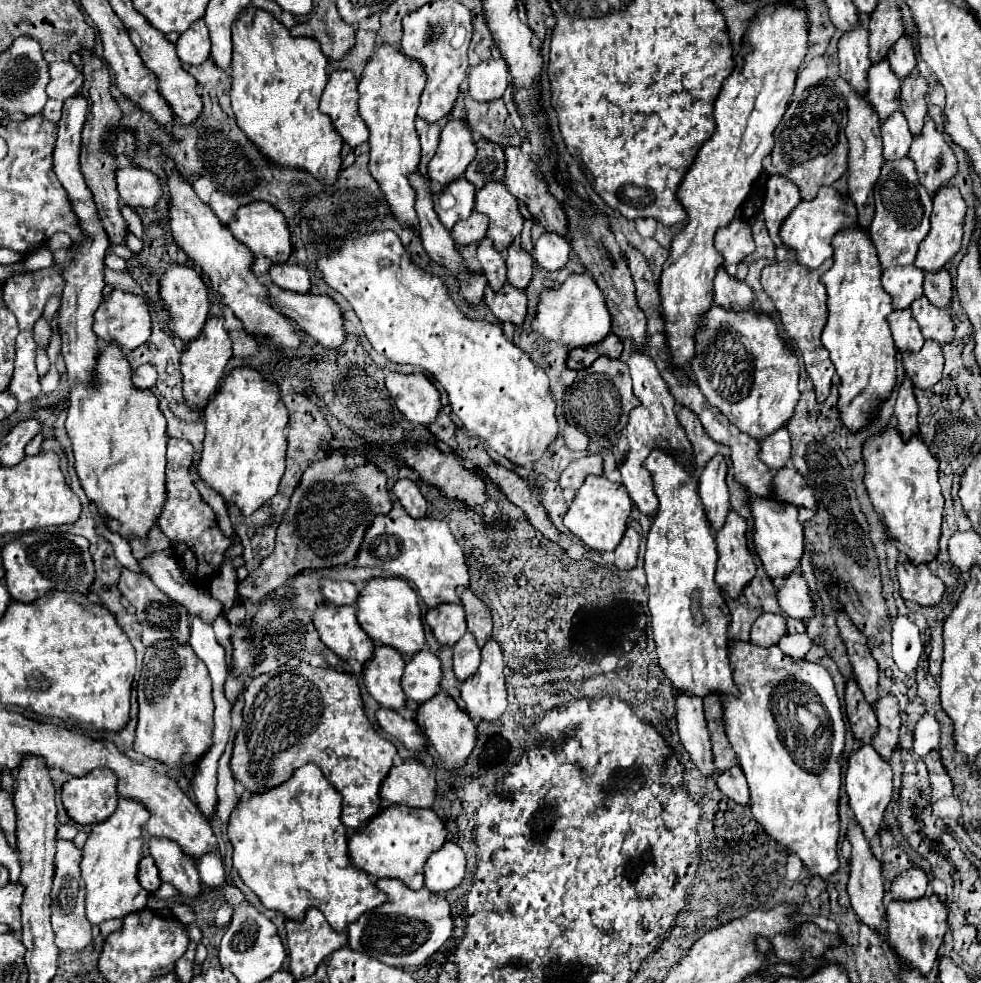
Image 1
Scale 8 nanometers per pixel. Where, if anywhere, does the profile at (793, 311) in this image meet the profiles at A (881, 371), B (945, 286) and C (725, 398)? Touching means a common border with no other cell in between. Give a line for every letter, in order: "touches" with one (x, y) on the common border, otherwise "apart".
A: touches (827, 318)
B: apart
C: touches (796, 349)

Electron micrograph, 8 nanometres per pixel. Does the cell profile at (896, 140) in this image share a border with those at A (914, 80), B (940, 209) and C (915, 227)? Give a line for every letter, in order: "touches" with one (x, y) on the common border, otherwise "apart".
A: touches (907, 123)
B: apart
C: touches (895, 159)

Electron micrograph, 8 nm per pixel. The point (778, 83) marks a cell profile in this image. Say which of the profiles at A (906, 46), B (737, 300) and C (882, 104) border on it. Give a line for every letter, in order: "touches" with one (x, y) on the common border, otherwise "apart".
A: apart
B: touches (712, 282)
C: apart

